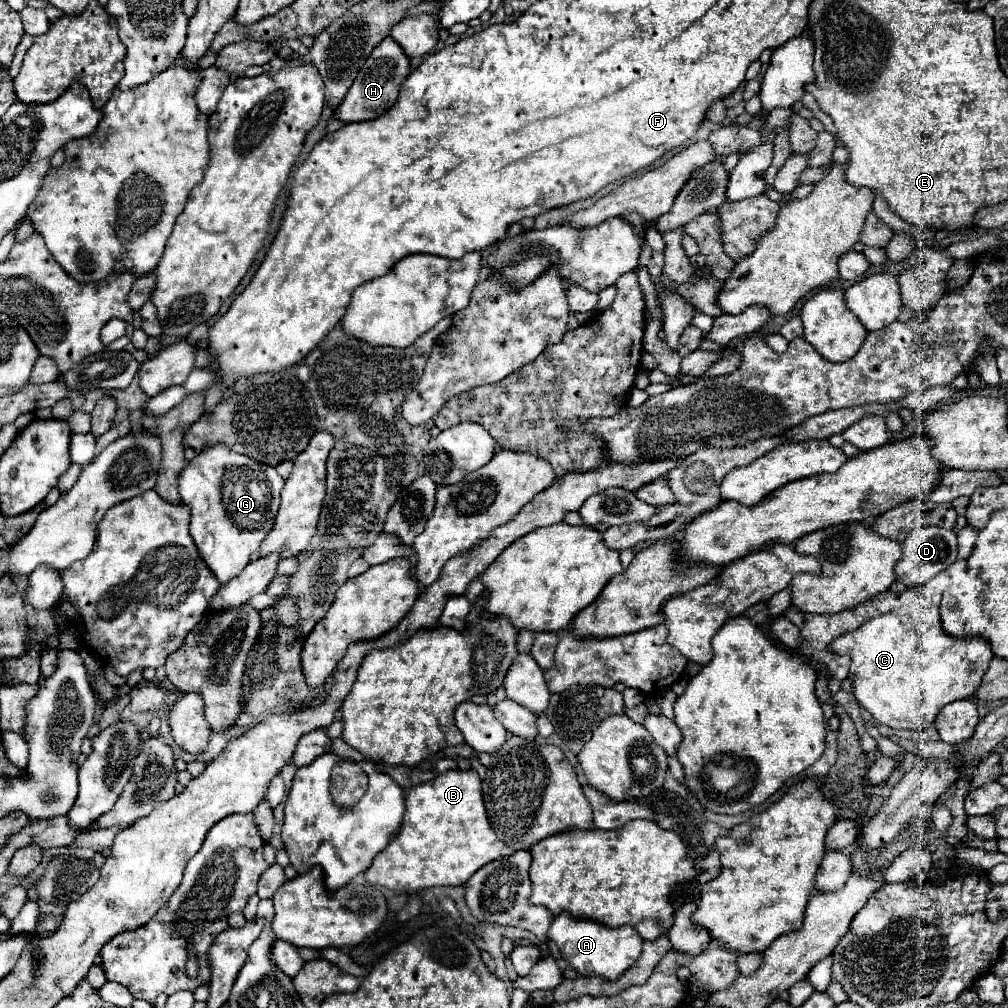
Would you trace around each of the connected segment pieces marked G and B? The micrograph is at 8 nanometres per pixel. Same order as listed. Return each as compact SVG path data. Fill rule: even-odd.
M215 444L207 450L203 450L199 456L195 456L179 474L179 494L181 500L191 510L191 526L189 534L207 564L207 568L215 574L215 578L221 584L227 584L233 576L237 576L247 564L251 554L261 546L267 532L271 530L271 524L275 522L275 512L281 504L281 488L285 480L277 474L273 466L259 464L243 454L231 452L225 444Z
M449 770L435 780L405 792L405 818L395 840L379 852L365 872L365 880L399 892L419 892L431 886L461 886L479 868L515 850L503 844L489 826L481 780L475 770Z

